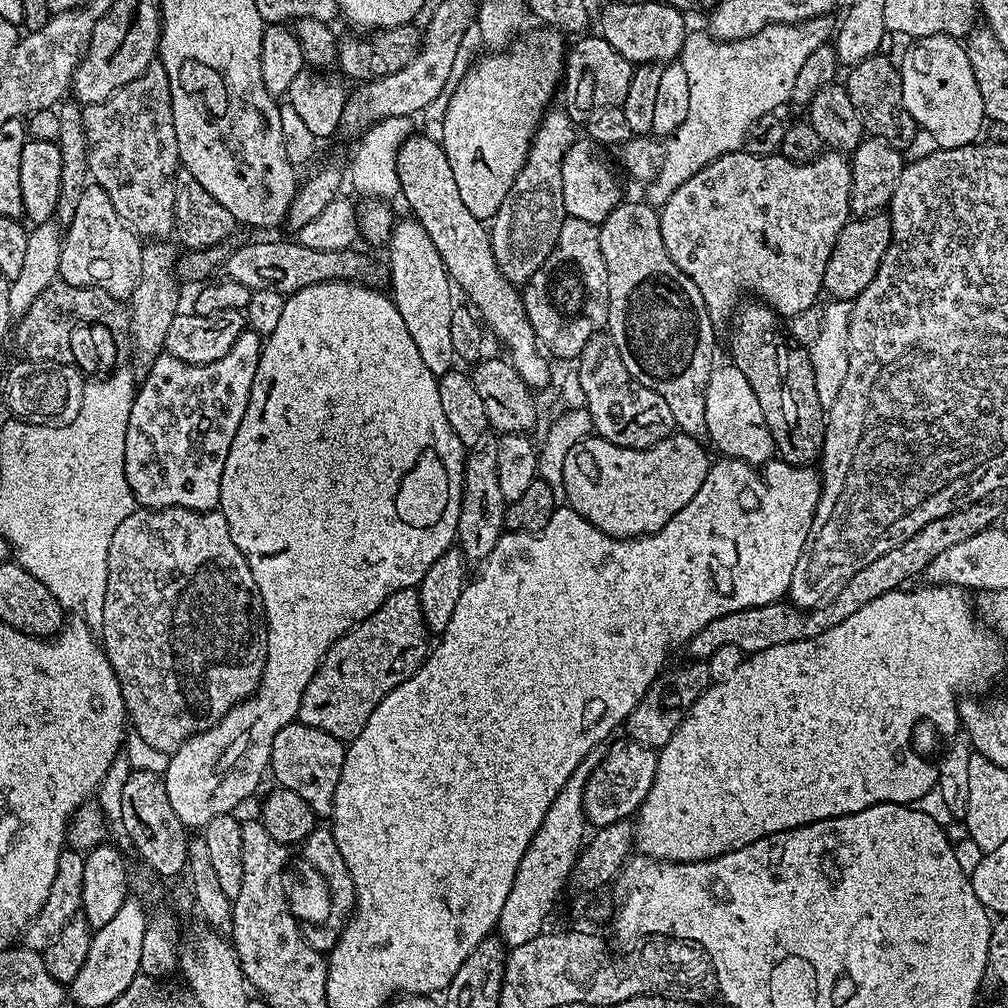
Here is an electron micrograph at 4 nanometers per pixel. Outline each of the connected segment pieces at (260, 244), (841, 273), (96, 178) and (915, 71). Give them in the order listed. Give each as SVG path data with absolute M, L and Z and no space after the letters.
M295 239L292 240L256 240L253 244L244 244L241 248L236 248L233 252L229 251L224 257L222 272L225 277L234 282L242 282L253 293L258 290L275 288L279 296L285 298L293 292L302 290L306 286L314 286L318 282L334 282L335 280L348 280L352 284L367 284L369 288L379 289L380 283L385 283L386 272L380 268L364 252L356 252L355 247L347 248L339 252L338 250L310 250L302 246Z
M873 213L871 216L852 218L838 234L838 240L831 251L826 271L823 274L823 289L832 294L835 300L855 301L862 290L874 280L878 266L885 257L892 241L892 223L885 213Z
M159 58L150 62L134 82L126 82L106 102L85 104L84 129L88 139L88 175L114 202L114 210L124 219L124 225L137 236L152 242L160 242L173 235L174 198L176 197L176 173L181 167L178 154L178 134L174 134L174 110L170 98L170 78Z
M921 36L913 44L916 45L905 54L904 61L899 61L898 64L900 77L902 78L902 102L906 106L906 110L910 110L910 114L923 131L925 128L932 135L933 145L936 148L957 148L958 146L977 143L979 136L976 135L979 134L980 127L986 124L986 117L982 106L982 94L978 94L978 82L974 82L974 70L970 66L967 47L955 36Z

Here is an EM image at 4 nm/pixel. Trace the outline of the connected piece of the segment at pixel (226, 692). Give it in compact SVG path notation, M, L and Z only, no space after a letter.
M154 508L131 512L114 530L114 538L110 538L108 551L108 585L106 598L102 606L102 622L98 629L99 639L110 666L114 666L114 674L122 686L124 711L130 721L131 731L134 731L154 750L173 753L182 747L191 736L215 724L220 717L236 704L241 704L255 692L260 685L260 679L266 666L266 650L268 649L268 623L264 617L262 598L256 589L254 574L250 574L250 566L234 546L234 538L230 538L230 526L226 526L226 518L218 510L199 512L189 508Z

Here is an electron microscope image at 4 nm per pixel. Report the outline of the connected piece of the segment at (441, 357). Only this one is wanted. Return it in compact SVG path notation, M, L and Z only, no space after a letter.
M411 218L395 221L392 235L386 241L387 248L386 268L390 273L390 284L392 280L391 298L396 303L398 314L402 314L402 322L406 322L406 330L410 330L410 338L414 338L414 346L418 346L422 363L430 369L430 374L442 377L458 364L450 335L454 285L446 266L438 250L434 250L430 234L426 234L419 222Z

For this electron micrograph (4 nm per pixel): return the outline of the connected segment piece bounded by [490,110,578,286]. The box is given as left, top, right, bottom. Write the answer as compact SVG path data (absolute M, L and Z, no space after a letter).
M549 110L540 119L540 125L532 139L526 162L510 186L510 194L490 221L490 235L494 258L502 274L512 284L523 286L528 279L546 262L558 242L558 230L566 218L562 198L562 162L576 143L577 125L563 110Z

